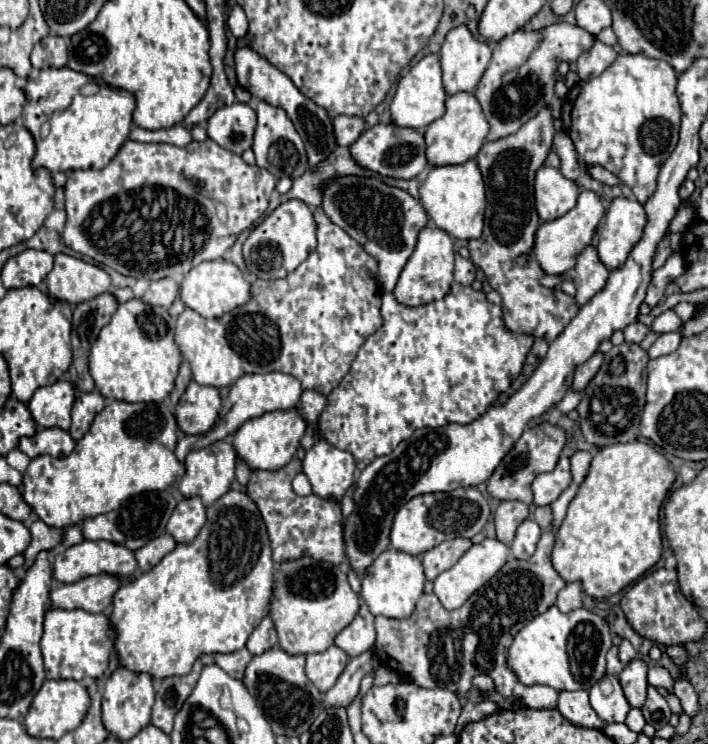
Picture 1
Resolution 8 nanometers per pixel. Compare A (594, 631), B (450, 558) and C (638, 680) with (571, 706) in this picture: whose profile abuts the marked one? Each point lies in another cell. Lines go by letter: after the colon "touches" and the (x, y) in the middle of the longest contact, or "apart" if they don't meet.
A: touches (574, 689)
B: apart
C: apart

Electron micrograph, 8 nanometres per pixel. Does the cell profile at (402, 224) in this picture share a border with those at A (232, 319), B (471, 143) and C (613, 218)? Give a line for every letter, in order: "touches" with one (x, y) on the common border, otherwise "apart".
A: touches (357, 243)
B: apart
C: apart

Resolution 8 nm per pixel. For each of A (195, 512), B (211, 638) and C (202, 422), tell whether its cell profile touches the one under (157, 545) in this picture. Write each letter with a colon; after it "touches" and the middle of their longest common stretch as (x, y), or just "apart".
A: touches (172, 536)
B: touches (158, 561)
C: apart

